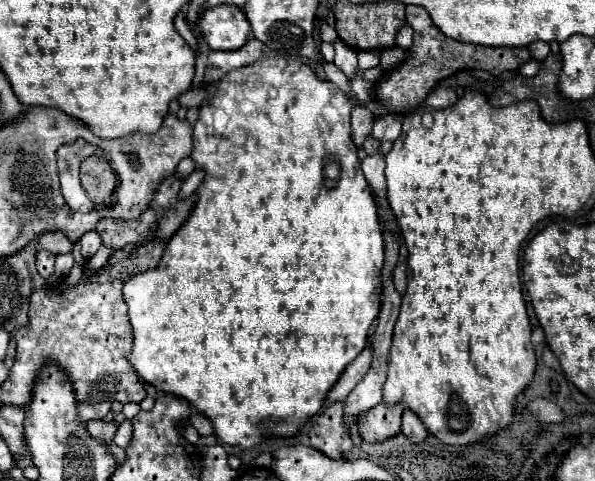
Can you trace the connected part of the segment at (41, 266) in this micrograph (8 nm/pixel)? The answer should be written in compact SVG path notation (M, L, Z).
M39 250L37 252L37 272L47 278L53 274L53 264L55 264L55 256L45 252L45 250Z

